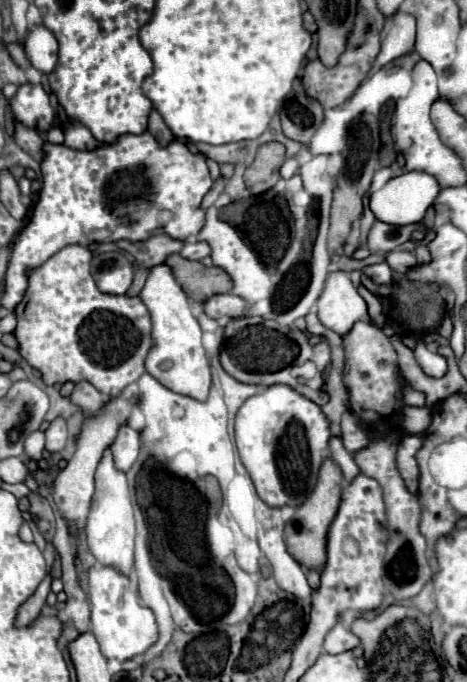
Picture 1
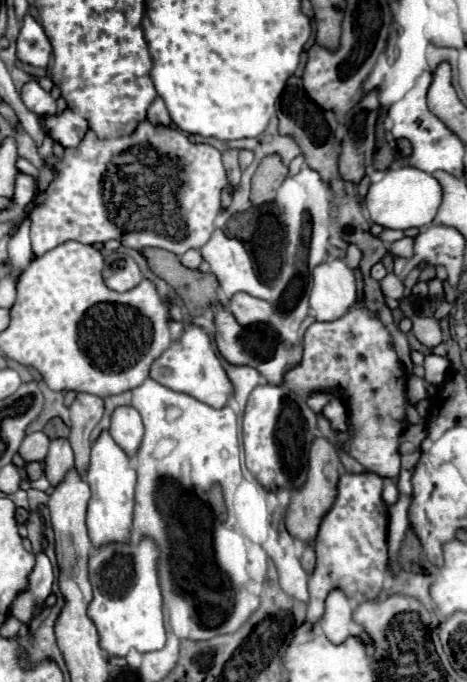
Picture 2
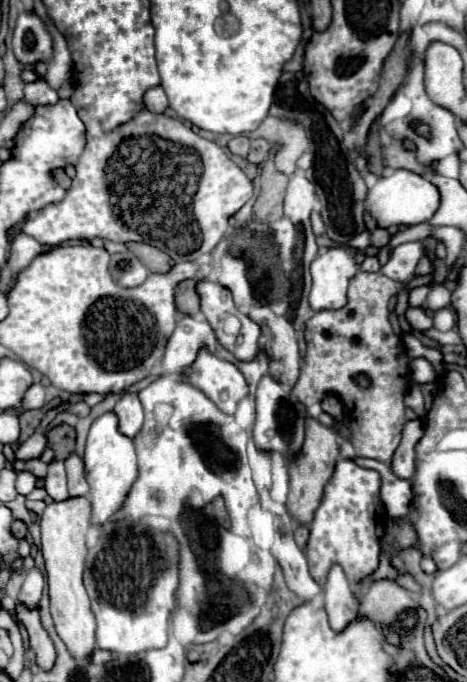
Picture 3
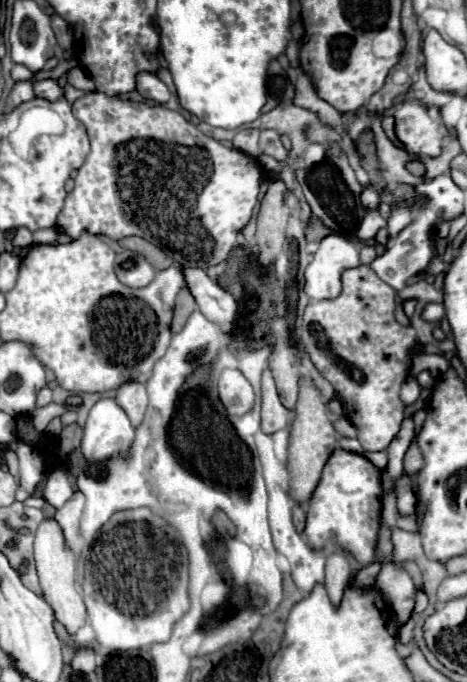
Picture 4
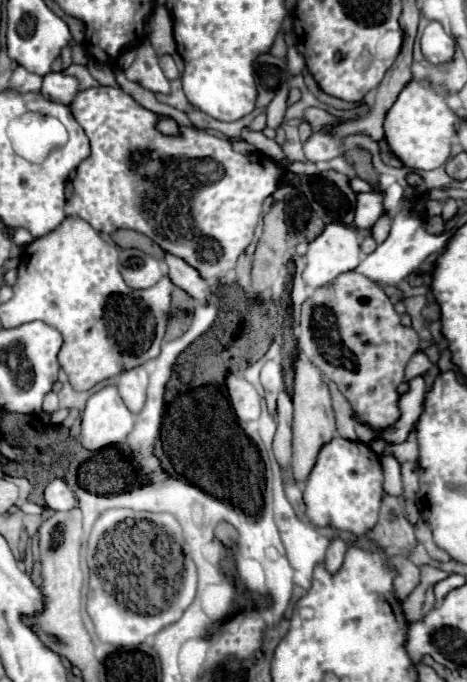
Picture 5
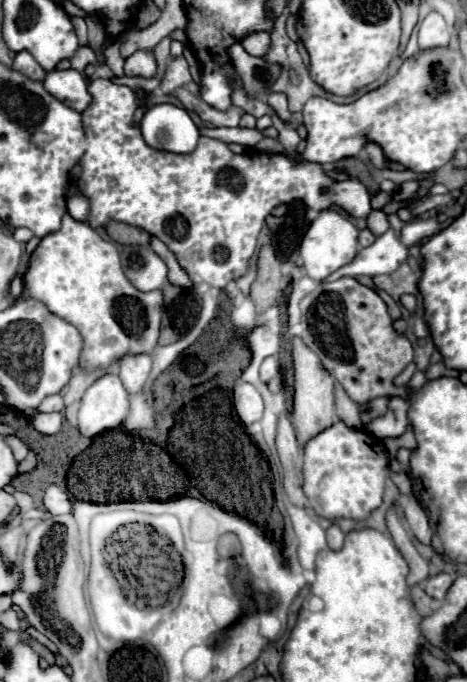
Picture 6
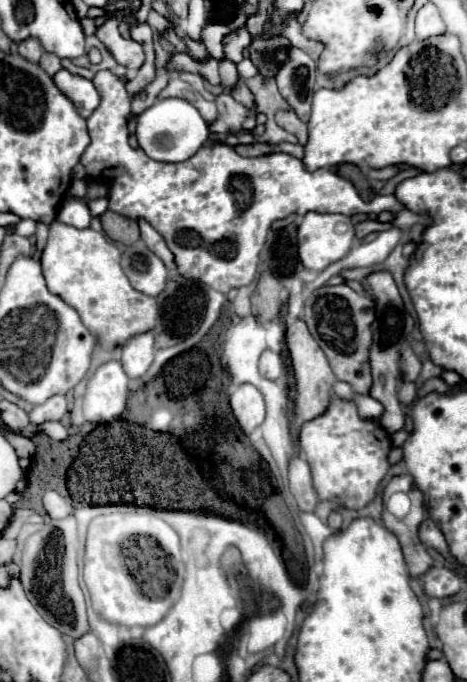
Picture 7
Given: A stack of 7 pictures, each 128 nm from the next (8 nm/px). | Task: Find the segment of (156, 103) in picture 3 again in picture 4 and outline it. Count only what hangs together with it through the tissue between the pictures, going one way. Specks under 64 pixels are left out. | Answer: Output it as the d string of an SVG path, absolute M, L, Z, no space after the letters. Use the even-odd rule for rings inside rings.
M138 72L138 76L136 76L136 90L144 96L144 98L152 98L152 100L156 100L158 104L164 104L164 102L168 102L168 98L170 98L170 90L168 90L168 86L156 76L156 74L152 74L152 72Z

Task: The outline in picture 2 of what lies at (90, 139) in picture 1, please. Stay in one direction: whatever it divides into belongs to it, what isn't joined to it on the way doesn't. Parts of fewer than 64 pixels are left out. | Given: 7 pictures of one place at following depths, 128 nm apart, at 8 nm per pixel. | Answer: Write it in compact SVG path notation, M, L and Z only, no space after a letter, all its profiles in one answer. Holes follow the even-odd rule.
M66 108L62 114L44 116L44 132L52 142L62 144L64 148L76 148L88 130L88 122L72 108Z

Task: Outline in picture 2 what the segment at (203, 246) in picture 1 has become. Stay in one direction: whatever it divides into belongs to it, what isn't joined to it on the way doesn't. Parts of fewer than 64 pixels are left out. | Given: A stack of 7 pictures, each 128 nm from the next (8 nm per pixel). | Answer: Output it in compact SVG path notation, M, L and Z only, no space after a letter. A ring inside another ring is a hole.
M192 250L192 252L186 252L184 256L180 256L180 262L182 262L186 268L196 270L196 268L200 266L200 262L202 262L202 256L200 256L198 250Z

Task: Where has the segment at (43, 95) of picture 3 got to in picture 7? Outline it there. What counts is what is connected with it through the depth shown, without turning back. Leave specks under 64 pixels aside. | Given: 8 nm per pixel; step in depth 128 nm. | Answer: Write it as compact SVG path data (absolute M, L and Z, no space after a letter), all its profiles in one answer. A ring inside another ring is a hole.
M64 68L54 74L54 80L56 80L56 86L74 102L78 114L82 118L90 118L92 112L100 104L100 96L98 96L94 84L82 76L70 74Z

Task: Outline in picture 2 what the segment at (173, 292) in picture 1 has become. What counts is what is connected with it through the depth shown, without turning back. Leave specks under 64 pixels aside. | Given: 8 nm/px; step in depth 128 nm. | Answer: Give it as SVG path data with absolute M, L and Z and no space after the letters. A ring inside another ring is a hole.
M180 302L172 304L170 318L182 322L186 328L184 328L182 336L178 340L174 340L172 346L160 358L154 360L154 364L150 368L150 378L154 378L160 384L166 384L168 388L172 388L176 392L190 394L196 400L200 400L200 402L204 402L204 404L208 404L212 408L224 408L228 404L228 400L232 398L232 394L234 394L234 386L232 386L232 380L228 378L220 358L212 350L206 332L202 328L194 326L186 318L186 312L184 312Z

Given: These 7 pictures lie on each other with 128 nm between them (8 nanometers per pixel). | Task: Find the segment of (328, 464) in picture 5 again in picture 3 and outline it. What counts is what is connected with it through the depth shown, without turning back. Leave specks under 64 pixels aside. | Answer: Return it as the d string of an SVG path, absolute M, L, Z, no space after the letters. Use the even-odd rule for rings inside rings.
M338 460L330 482L324 488L324 498L310 522L306 558L312 576L324 584L332 564L340 564L350 580L358 584L364 576L378 568L380 538L388 522L386 508L380 500L380 474L358 466L354 460Z

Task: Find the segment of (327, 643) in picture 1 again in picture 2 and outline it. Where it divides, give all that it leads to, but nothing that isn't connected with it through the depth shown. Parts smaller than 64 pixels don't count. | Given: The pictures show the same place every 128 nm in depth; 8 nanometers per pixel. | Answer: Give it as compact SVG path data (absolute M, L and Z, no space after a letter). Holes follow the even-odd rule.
M332 588L326 598L324 616L320 620L320 630L334 642L340 644L348 636L360 636L364 628L352 620L352 604L340 588Z

